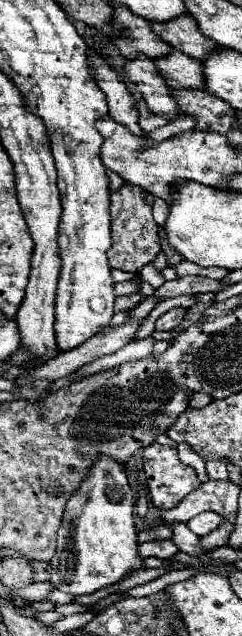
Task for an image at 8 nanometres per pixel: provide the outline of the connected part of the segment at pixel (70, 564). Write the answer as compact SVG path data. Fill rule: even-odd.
M108 455L98 457L90 473L68 499L50 569L52 585L76 597L108 587L134 569L144 569L134 527L134 495L126 479L126 467L120 461Z

